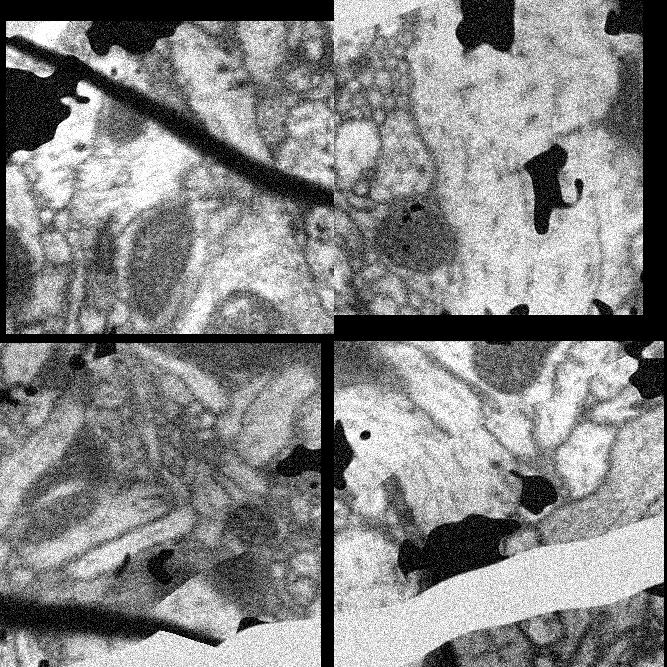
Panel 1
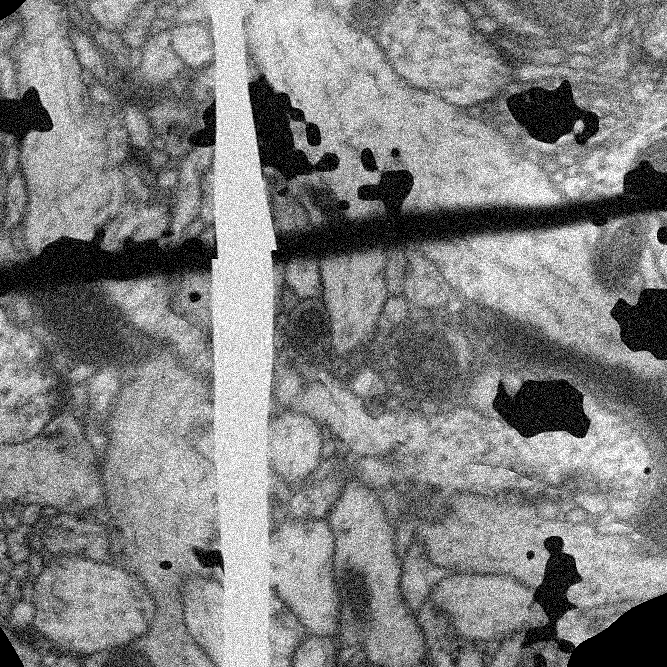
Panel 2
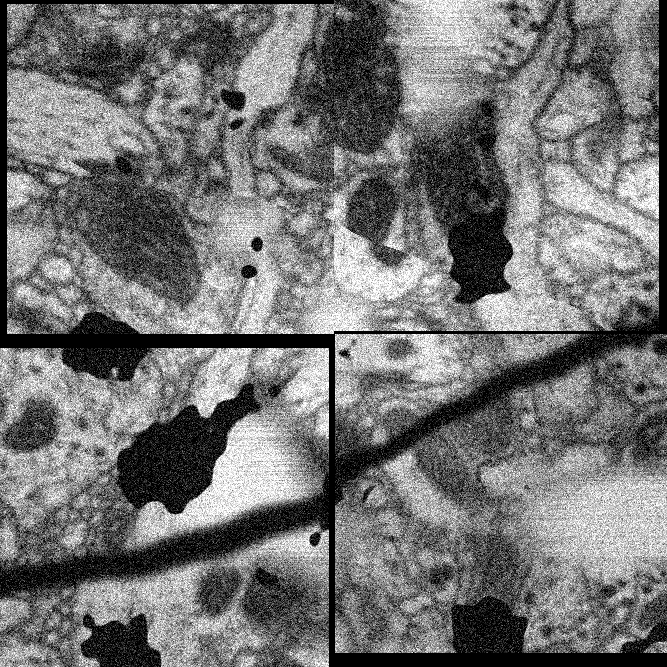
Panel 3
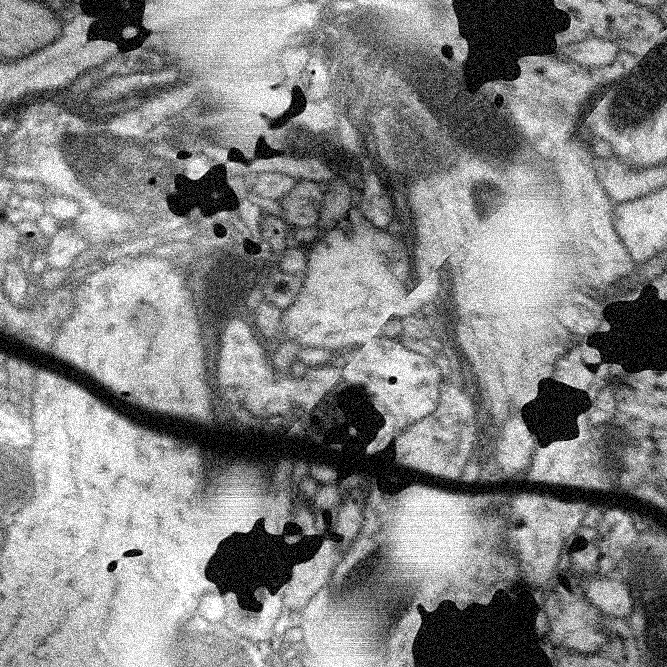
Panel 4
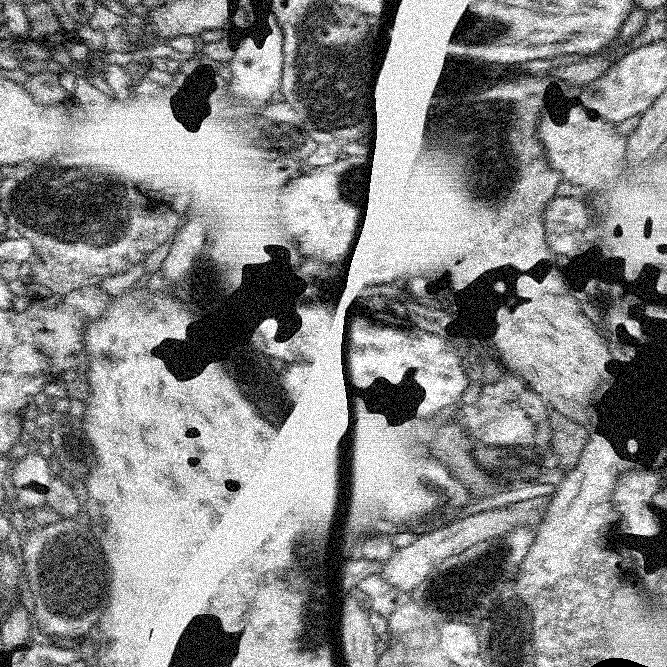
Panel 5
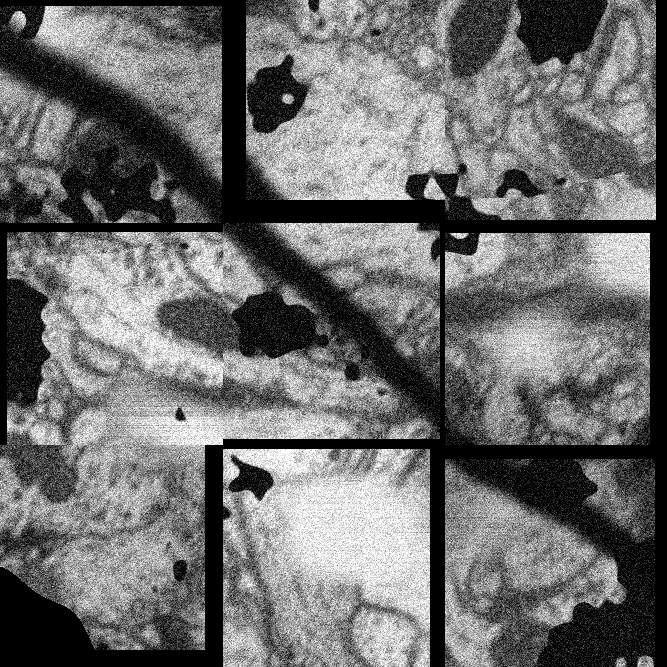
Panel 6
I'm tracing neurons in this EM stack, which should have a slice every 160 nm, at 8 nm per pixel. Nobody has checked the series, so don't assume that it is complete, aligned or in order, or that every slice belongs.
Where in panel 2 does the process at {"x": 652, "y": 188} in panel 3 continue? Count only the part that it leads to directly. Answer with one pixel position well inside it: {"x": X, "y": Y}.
{"x": 84, "y": 602}

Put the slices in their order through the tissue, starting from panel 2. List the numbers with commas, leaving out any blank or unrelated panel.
2, 6, 1, 4, 5, 3

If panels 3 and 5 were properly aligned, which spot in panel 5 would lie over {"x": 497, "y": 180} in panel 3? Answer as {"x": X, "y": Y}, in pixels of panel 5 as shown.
{"x": 525, "y": 161}

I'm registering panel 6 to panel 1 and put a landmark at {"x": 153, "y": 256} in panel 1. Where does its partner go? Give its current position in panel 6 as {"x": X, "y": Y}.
{"x": 63, "y": 283}

